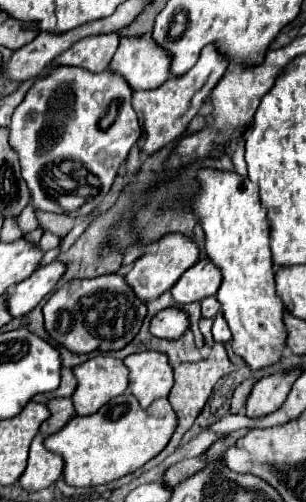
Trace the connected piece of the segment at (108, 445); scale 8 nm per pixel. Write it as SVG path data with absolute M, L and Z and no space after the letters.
M121 394L95 414L73 416L57 434L45 438L45 448L63 458L63 480L69 486L103 486L155 458L167 446L173 428L175 412L167 398L159 398L143 410L133 394Z

